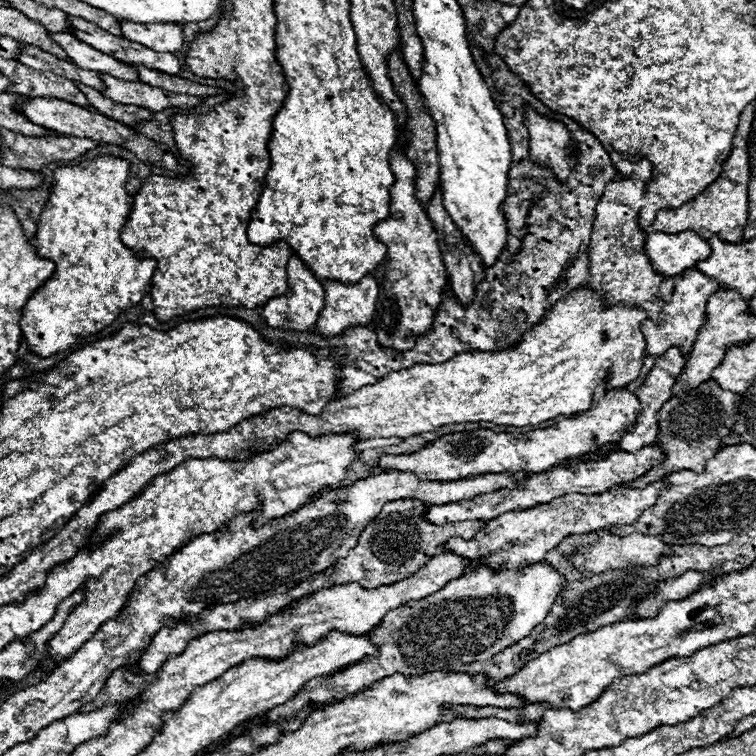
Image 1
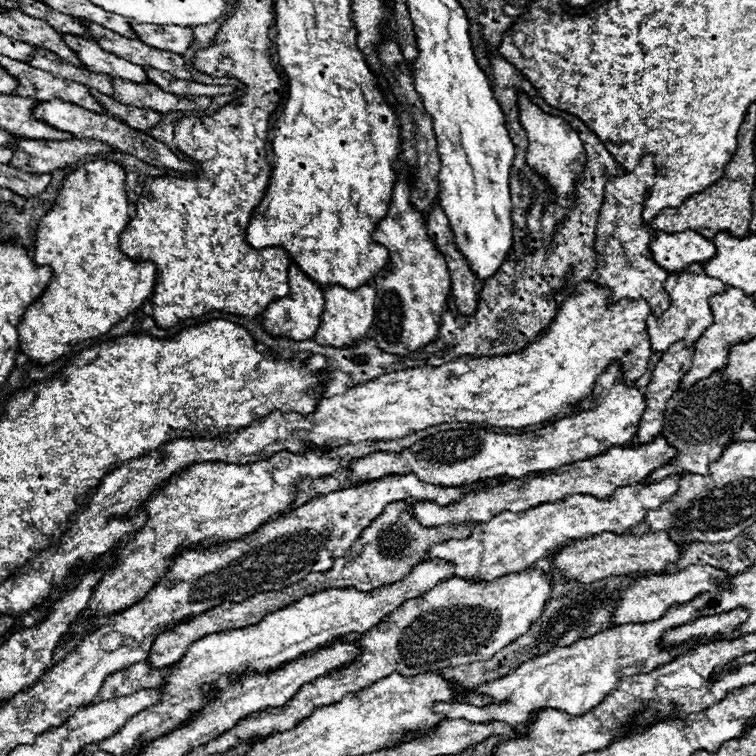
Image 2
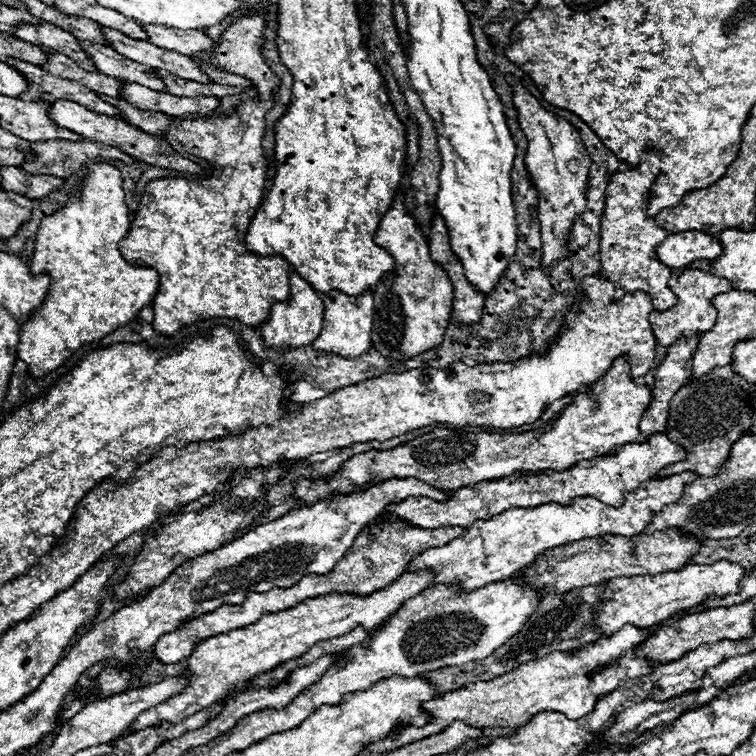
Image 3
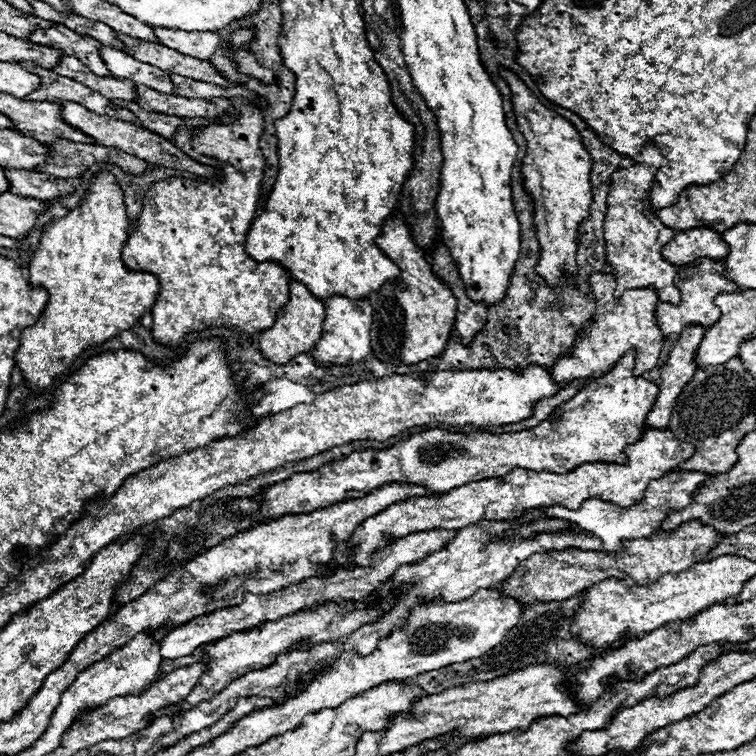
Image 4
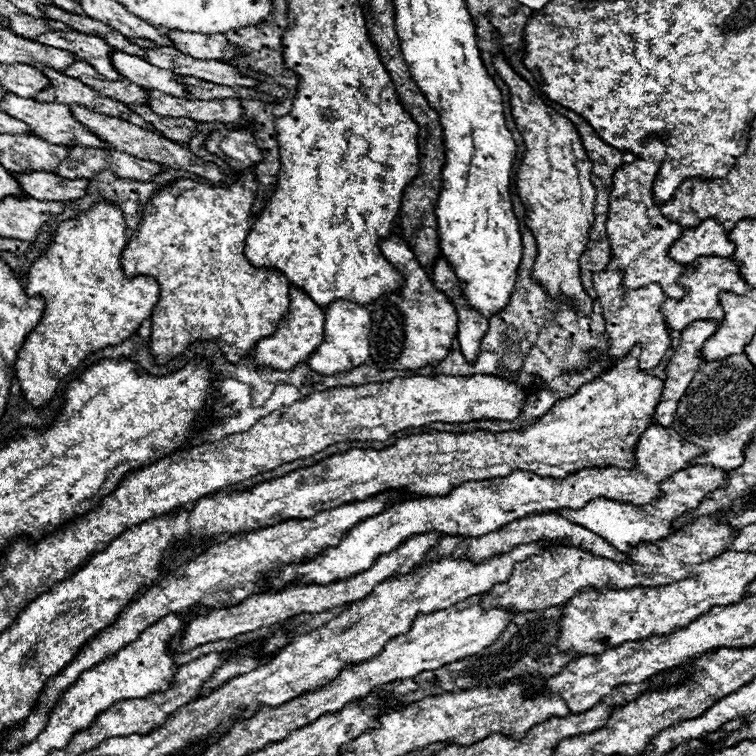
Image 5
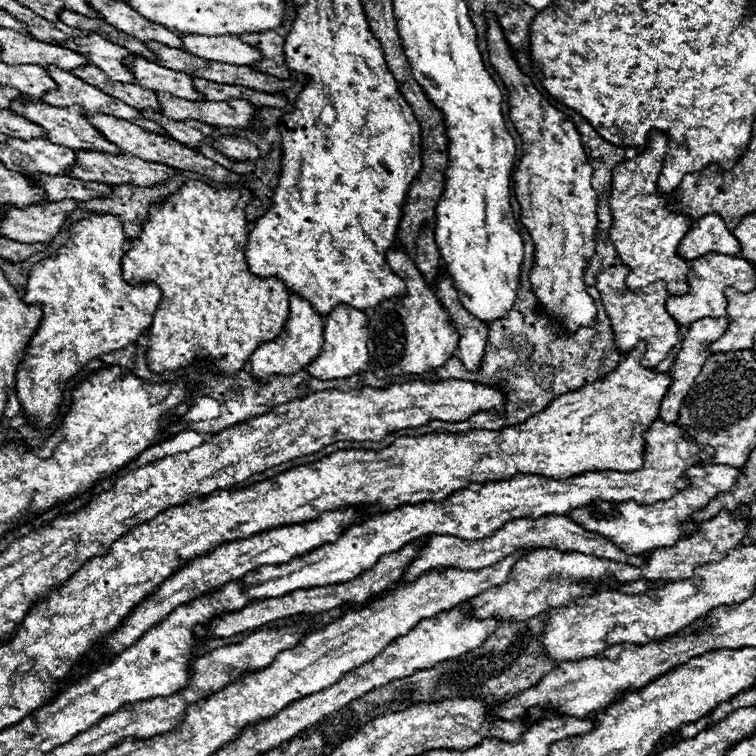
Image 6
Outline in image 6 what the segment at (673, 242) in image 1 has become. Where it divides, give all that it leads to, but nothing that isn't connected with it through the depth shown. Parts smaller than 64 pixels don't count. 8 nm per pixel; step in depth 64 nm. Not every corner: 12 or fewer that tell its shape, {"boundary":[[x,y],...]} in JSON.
{"boundary":[[714,214],[694,222],[678,246],[684,260],[736,256],[738,240]]}

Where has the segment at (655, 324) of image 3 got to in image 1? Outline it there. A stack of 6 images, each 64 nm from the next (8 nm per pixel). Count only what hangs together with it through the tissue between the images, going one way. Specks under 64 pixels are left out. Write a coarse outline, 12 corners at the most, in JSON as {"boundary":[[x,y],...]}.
{"boundary":[[696,268],[666,278],[660,322],[644,320],[646,354],[688,354],[720,286]]}

